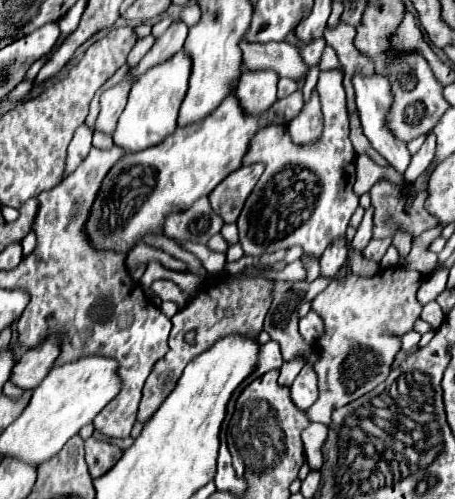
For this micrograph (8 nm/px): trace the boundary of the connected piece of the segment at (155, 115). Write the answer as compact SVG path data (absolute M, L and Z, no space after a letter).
M181 50L167 62L163 62L163 64L151 68L147 74L143 74L129 92L129 102L127 102L123 114L119 116L117 128L113 132L113 142L123 150L145 150L145 148L151 148L151 146L163 142L163 138L173 134L177 128L179 106L187 92L189 72L191 72L191 60Z

